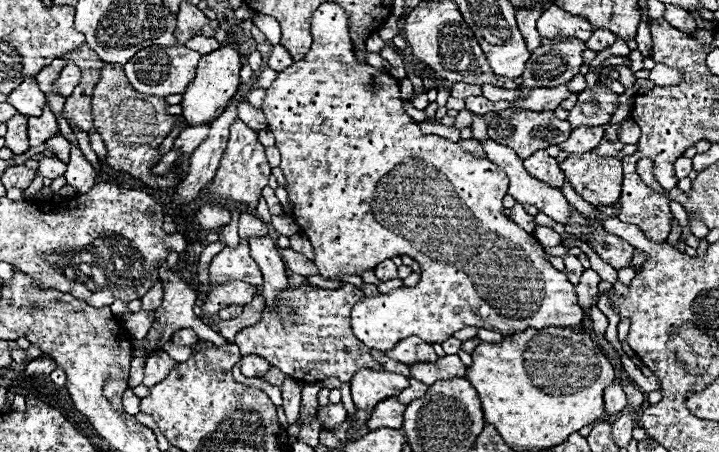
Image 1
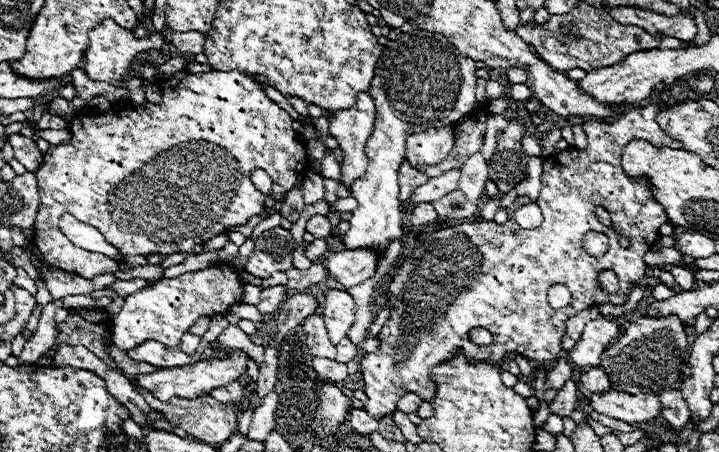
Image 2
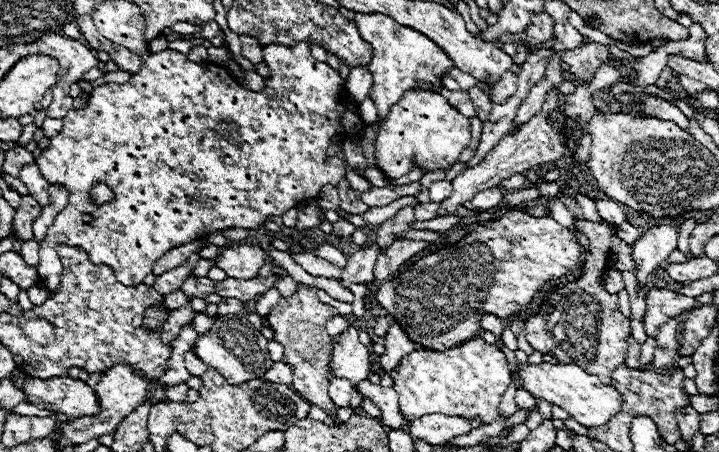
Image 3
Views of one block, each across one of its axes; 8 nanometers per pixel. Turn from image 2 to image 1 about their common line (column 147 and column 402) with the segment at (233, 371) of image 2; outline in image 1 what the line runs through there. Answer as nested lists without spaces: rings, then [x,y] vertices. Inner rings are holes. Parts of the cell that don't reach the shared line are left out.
[[[358,370],[350,380],[352,398],[358,410],[372,410],[378,402],[398,396],[408,386],[404,374],[394,372],[376,372],[376,370]]]

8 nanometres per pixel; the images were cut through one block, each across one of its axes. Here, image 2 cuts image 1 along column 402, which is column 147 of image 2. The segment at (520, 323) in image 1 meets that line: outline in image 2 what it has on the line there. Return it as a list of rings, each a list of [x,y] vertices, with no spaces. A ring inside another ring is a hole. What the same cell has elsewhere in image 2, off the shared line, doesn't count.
[[[230,70],[230,72],[200,72],[200,74],[188,74],[188,72],[176,72],[176,76],[168,78],[168,80],[162,80],[160,82],[160,92],[162,92],[162,104],[160,106],[154,106],[154,104],[148,104],[146,110],[142,108],[132,108],[132,106],[126,106],[126,108],[114,108],[114,110],[108,110],[108,112],[102,112],[102,114],[96,114],[96,112],[84,112],[84,114],[78,114],[74,120],[72,120],[72,126],[70,126],[70,142],[66,146],[52,146],[52,150],[48,154],[44,154],[42,158],[42,164],[40,168],[34,172],[34,176],[38,178],[38,188],[40,188],[40,208],[38,208],[38,216],[36,216],[36,222],[34,222],[34,234],[32,234],[32,244],[40,250],[40,254],[44,256],[44,260],[54,266],[54,268],[60,268],[64,272],[74,272],[82,278],[94,278],[98,274],[112,274],[114,270],[118,270],[116,262],[112,262],[110,258],[106,258],[104,254],[98,254],[98,252],[86,252],[78,246],[74,246],[58,228],[58,220],[62,214],[72,214],[76,218],[80,218],[80,222],[86,222],[94,228],[98,228],[104,238],[114,246],[118,248],[122,254],[126,256],[148,256],[148,254],[178,254],[178,252],[186,252],[186,254],[192,254],[196,246],[200,246],[202,242],[208,242],[212,236],[216,234],[227,233],[231,228],[235,228],[238,225],[245,224],[250,216],[256,216],[264,210],[264,196],[262,192],[258,192],[254,188],[254,184],[250,182],[250,172],[256,170],[256,168],[262,168],[265,170],[276,187],[273,191],[273,196],[276,196],[276,200],[280,200],[282,196],[286,195],[289,191],[294,189],[296,180],[300,178],[302,172],[308,170],[310,162],[306,158],[306,150],[304,146],[296,140],[294,136],[294,130],[292,130],[292,118],[288,112],[284,112],[276,102],[272,102],[264,90],[260,90],[260,84],[256,84],[252,78],[248,78],[244,72],[238,72],[238,70]],[[216,264],[204,270],[186,272],[170,280],[158,280],[156,284],[142,288],[124,298],[120,314],[112,320],[111,340],[125,352],[148,339],[174,348],[180,344],[180,338],[188,332],[190,326],[194,326],[194,322],[200,316],[212,318],[216,314],[224,314],[232,306],[242,304],[242,296],[244,296],[244,282],[226,264]]]

